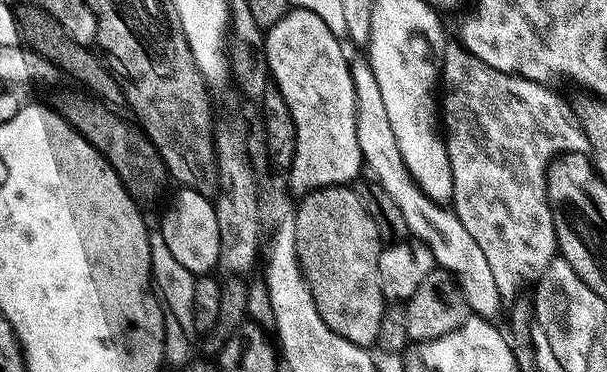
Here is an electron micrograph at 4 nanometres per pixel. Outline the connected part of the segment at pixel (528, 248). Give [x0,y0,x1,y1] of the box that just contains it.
[440,44,589,300]

